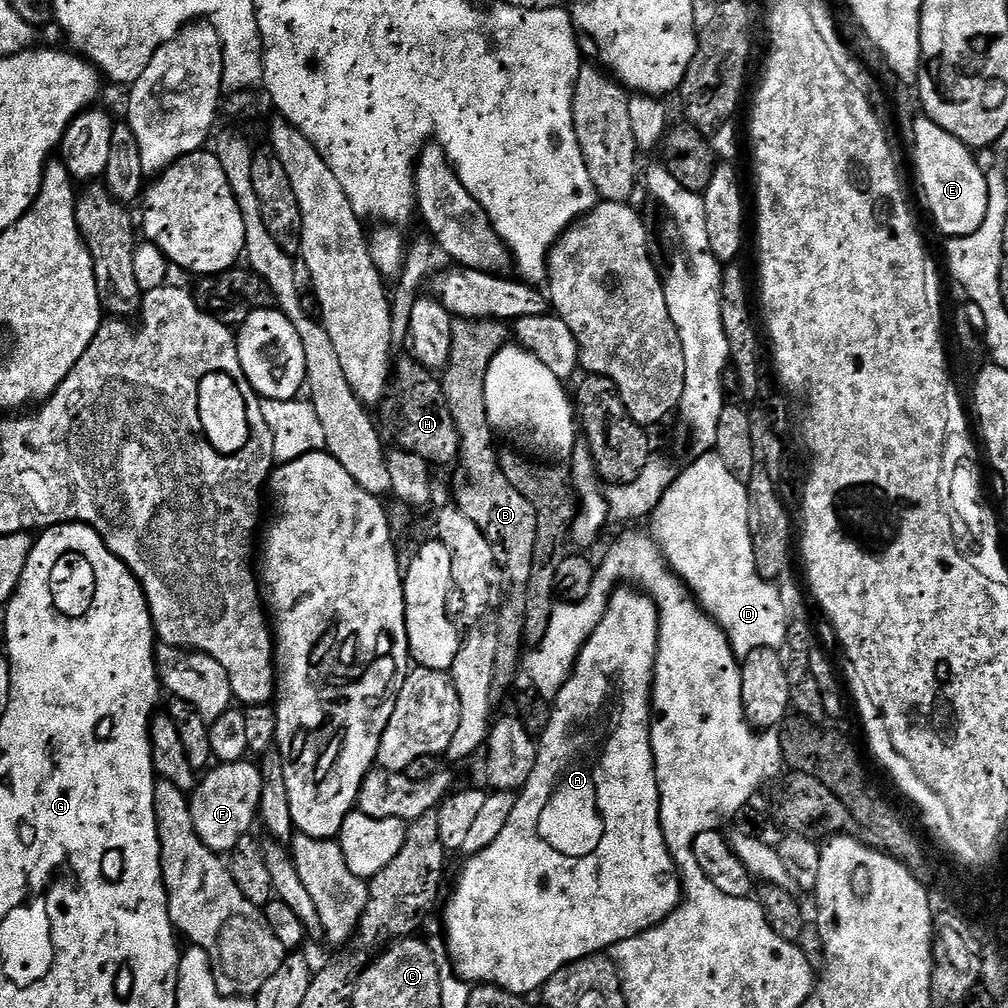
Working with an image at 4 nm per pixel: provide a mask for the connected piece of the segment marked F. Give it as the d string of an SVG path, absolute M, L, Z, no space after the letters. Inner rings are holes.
M245 758L229 764L217 763L211 770L203 773L190 796L192 821L198 838L202 838L202 842L212 852L231 852L243 836L253 831L252 823L257 823L261 798L262 774L251 759Z

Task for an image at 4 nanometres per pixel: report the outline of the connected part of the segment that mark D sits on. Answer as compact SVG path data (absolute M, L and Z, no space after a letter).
M714 450L699 453L695 459L689 468L679 469L676 480L668 487L666 494L662 494L662 502L658 502L652 512L651 539L659 545L668 567L683 580L696 603L724 631L736 657L743 658L759 647L783 649L788 639L790 615L784 609L784 600L776 589L777 585L762 578L754 562L748 485L730 474L726 462L722 462L722 458Z

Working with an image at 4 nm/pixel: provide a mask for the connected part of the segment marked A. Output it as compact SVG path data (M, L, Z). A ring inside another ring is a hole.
M620 586L612 593L611 600L608 601L608 613L604 615L598 622L598 626L590 634L590 638L582 646L580 657L576 660L575 666L572 668L572 674L568 677L568 681L562 686L562 690L557 694L554 707L551 709L548 717L548 725L546 730L538 738L538 747L536 749L536 765L530 774L528 781L524 783L524 787L519 789L516 805L510 814L510 818L506 822L506 826L502 826L502 834L498 834L498 838L494 838L494 842L490 842L490 846L486 846L480 852L473 852L467 857L468 861L464 864L464 869L460 872L460 877L456 880L456 889L452 892L452 897L448 900L448 905L444 908L444 932L448 935L448 956L452 959L451 967L461 980L467 980L473 985L477 984L493 984L507 992L513 992L515 996L527 997L528 992L543 989L544 983L554 974L558 974L558 970L562 970L562 966L572 964L576 960L581 960L587 956L594 956L610 950L618 942L634 938L638 934L642 934L646 930L650 930L655 924L660 924L670 913L676 909L682 899L682 885L680 882L680 874L676 870L676 864L672 860L672 855L668 853L668 847L664 841L664 831L660 825L660 795L658 794L658 782L656 781L656 759L652 753L652 680L656 676L656 651L658 650L658 634L660 633L660 612L656 608L651 596L644 595L643 592L632 586Z

